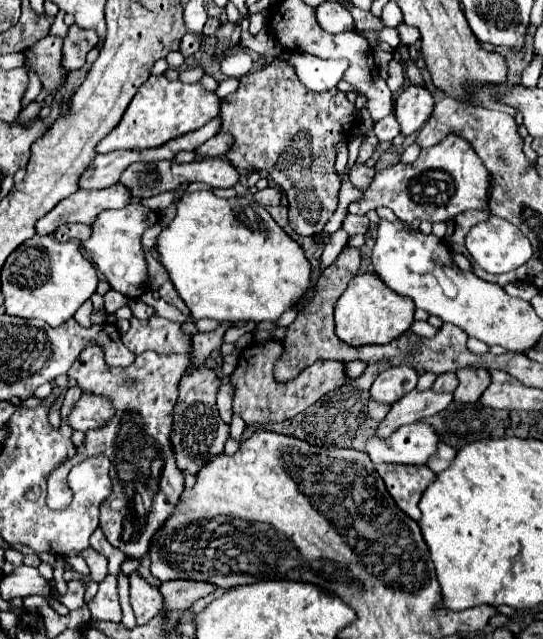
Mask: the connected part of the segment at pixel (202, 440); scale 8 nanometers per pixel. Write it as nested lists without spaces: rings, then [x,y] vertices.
[[[195,369],[179,381],[179,399],[173,409],[173,431],[171,445],[175,453],[177,469],[195,475],[211,457],[223,453],[223,445],[229,439],[229,425],[219,417],[217,393],[219,377],[211,369]]]

